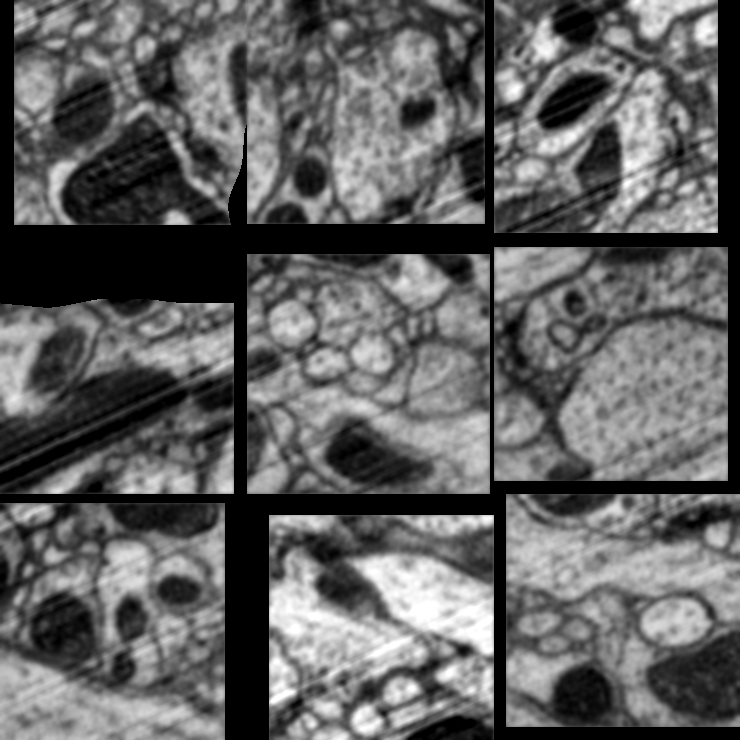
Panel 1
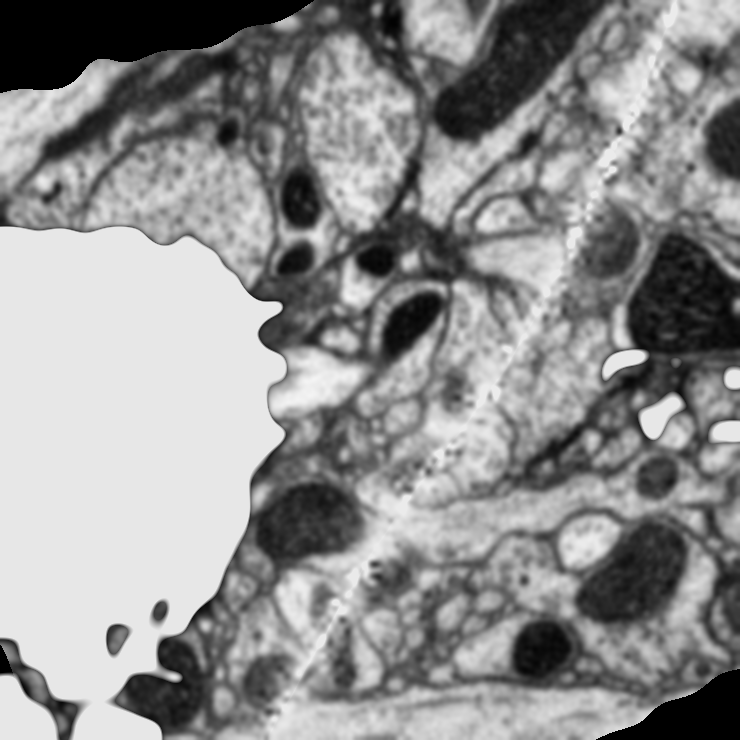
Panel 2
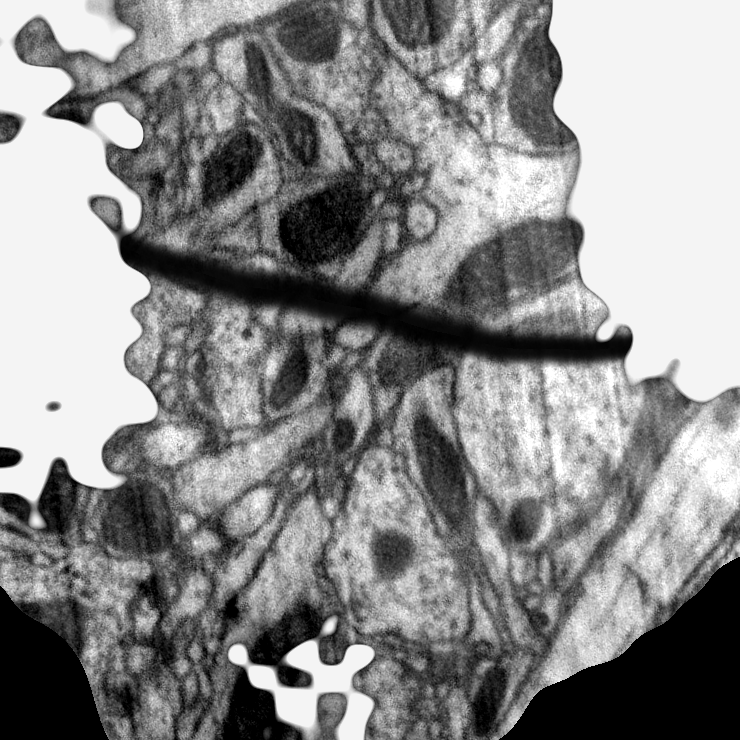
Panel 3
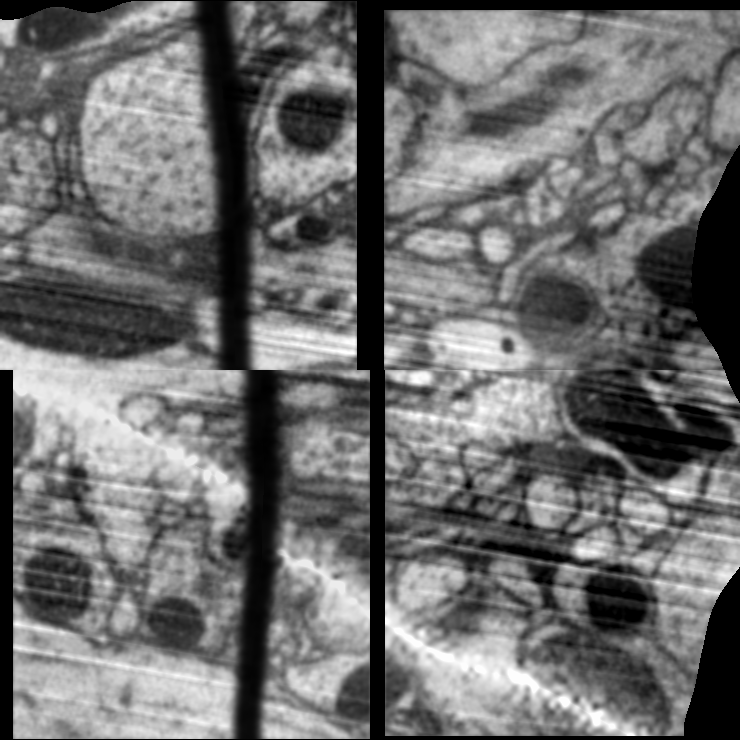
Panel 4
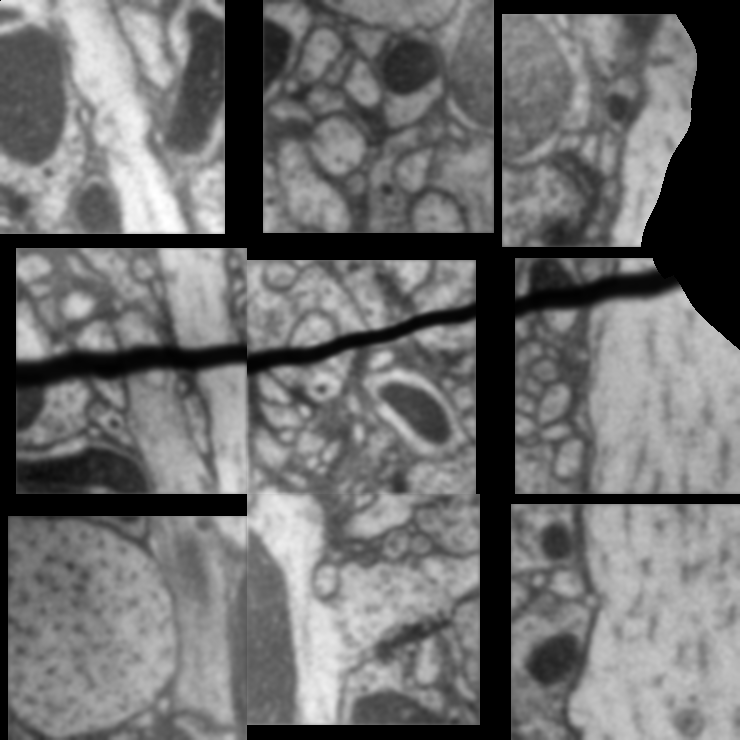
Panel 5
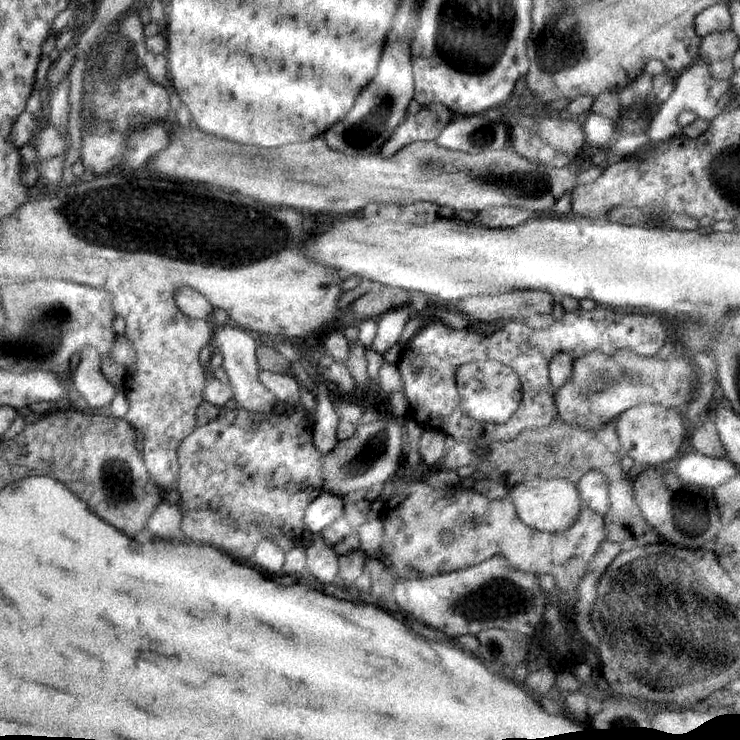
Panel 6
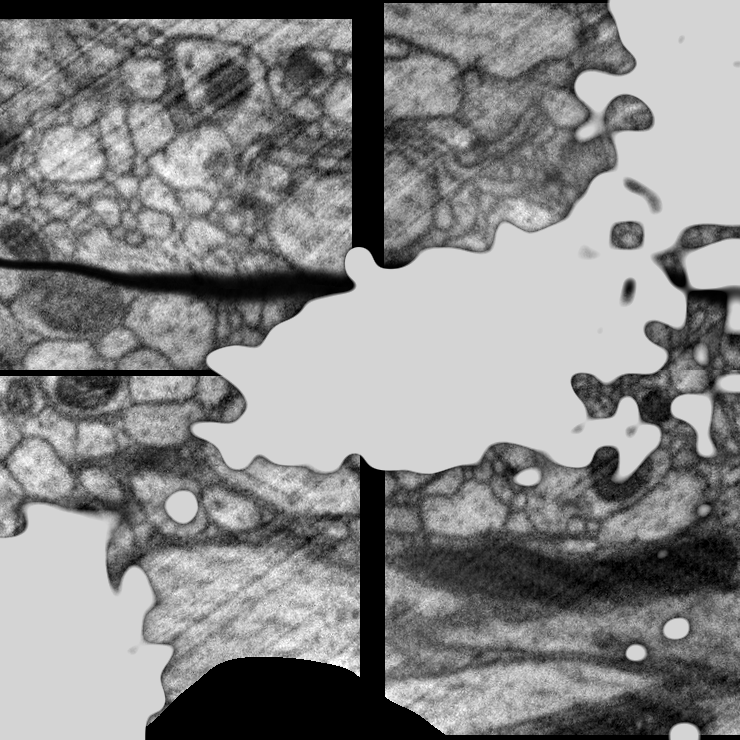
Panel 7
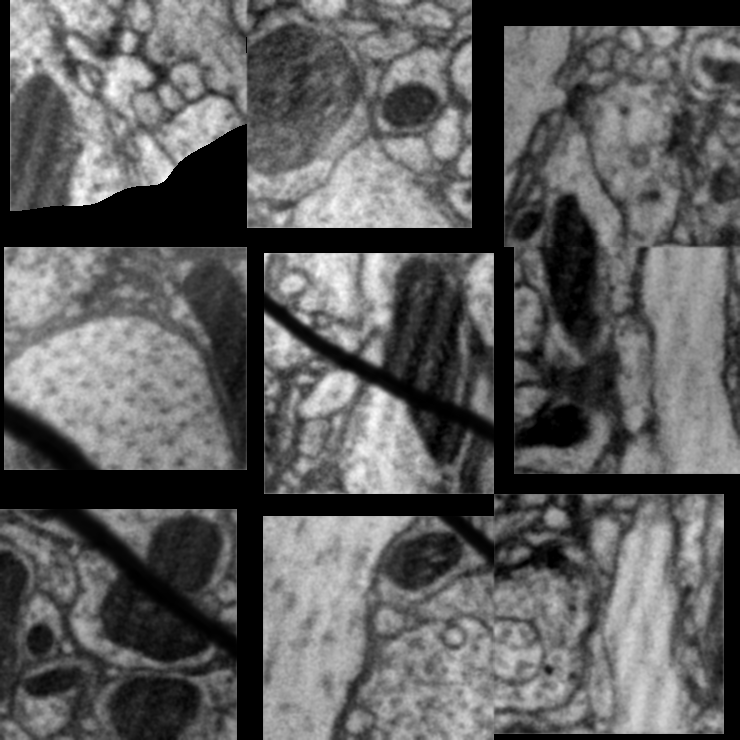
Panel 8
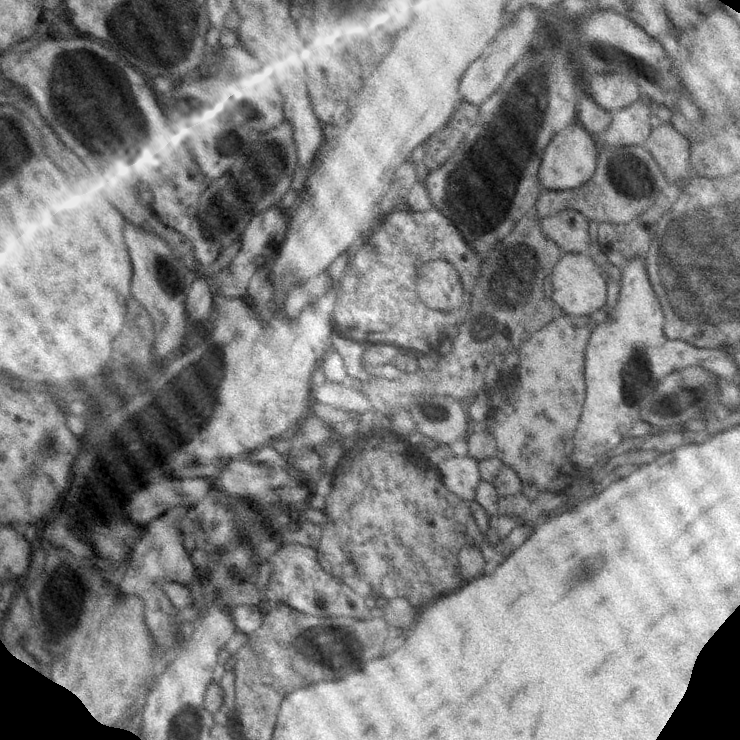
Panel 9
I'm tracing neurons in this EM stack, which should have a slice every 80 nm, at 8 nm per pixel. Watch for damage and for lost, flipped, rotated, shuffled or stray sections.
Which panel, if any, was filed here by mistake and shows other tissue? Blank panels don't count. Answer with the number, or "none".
7

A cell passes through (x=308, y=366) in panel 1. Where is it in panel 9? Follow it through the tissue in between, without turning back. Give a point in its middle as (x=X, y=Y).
(x=631, y=125)

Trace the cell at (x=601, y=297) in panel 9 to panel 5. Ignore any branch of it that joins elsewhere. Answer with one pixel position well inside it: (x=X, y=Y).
(x=439, y=223)

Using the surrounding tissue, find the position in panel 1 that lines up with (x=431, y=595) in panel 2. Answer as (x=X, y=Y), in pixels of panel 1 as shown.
(x=515, y=603)

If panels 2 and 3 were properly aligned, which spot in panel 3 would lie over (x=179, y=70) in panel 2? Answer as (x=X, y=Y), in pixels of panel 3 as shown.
(x=590, y=560)

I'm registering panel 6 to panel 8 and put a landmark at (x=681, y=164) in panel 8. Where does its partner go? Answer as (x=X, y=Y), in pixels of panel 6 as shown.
(x=456, y=494)

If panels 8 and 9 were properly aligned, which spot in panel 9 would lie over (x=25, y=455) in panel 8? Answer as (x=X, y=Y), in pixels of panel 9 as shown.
(x=174, y=279)

